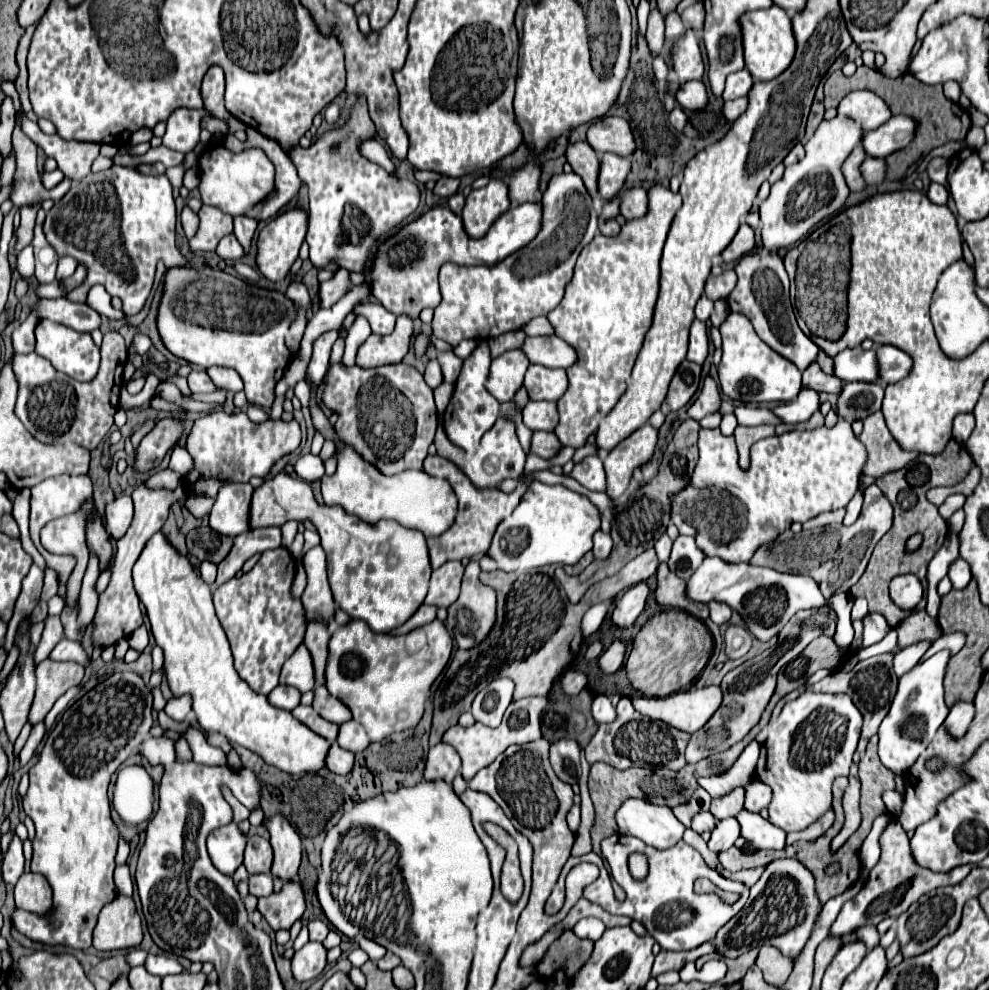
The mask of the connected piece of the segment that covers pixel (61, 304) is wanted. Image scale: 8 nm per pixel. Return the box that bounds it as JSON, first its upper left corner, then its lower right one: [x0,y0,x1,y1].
[32,297,100,333]

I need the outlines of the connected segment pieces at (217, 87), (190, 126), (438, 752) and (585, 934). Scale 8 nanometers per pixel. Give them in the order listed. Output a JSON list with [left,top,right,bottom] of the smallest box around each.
[[202,67,241,134],[164,109,209,153],[424,743,460,783],[574,917,604,941]]

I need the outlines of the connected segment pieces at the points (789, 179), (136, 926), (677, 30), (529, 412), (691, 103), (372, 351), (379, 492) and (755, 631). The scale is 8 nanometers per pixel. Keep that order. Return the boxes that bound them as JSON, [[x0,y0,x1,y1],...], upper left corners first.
[[760,115,864,251],[94,895,142,951],[664,11,684,65],[522,401,558,431],[674,81,708,111],[356,315,414,369],[322,445,458,537],[686,557,838,641]]

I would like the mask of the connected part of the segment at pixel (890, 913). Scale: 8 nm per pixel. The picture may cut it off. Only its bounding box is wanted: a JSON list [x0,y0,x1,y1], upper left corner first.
[830,821,972,935]

